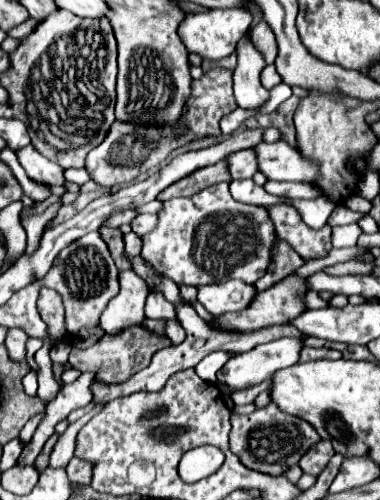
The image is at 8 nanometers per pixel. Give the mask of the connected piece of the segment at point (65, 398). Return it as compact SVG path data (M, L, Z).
M84 372L78 376L76 382L72 384L64 384L58 392L58 396L46 406L46 414L40 420L32 442L28 444L28 448L24 448L18 464L26 466L26 464L34 464L36 456L42 452L44 442L54 434L54 426L68 418L68 414L76 408L84 408L86 404L90 404L92 400L92 392L90 392L90 384L94 380L92 372Z

